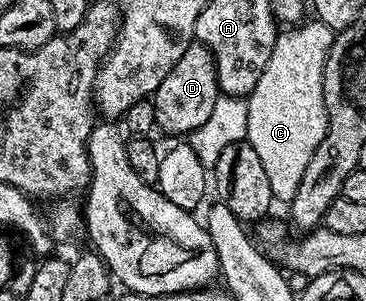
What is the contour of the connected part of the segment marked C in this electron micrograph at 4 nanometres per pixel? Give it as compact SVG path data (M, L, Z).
M308 21L279 32L272 55L246 101L246 140L260 155L260 163L264 163L264 172L268 174L268 187L272 187L278 203L289 203L294 198L300 179L304 179L304 167L308 167L308 159L312 159L326 134L322 72L336 33L323 21Z

